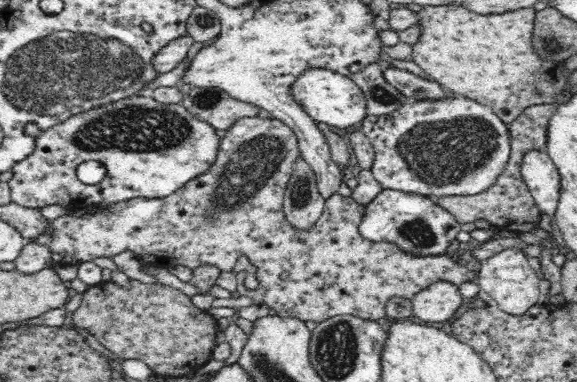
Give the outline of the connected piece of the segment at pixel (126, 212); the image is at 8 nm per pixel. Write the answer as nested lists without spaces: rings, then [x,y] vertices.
[[[261,114],[257,117],[241,117],[237,119],[229,129],[226,129],[226,133],[223,138],[219,139],[219,145],[217,145],[217,157],[213,161],[213,165],[209,169],[205,169],[201,175],[193,177],[191,181],[181,185],[179,189],[176,189],[171,195],[167,197],[161,197],[161,199],[147,199],[147,198],[133,198],[127,201],[115,201],[115,203],[109,203],[104,205],[102,210],[94,213],[83,213],[80,216],[75,214],[64,214],[55,219],[47,220],[49,225],[47,229],[33,237],[31,242],[35,242],[39,245],[43,245],[51,250],[52,264],[60,264],[61,266],[79,265],[82,262],[93,262],[97,257],[110,257],[119,255],[123,251],[132,251],[141,257],[143,264],[153,265],[157,268],[169,269],[170,267],[181,265],[190,267],[192,270],[199,269],[199,266],[211,265],[215,269],[223,273],[233,272],[239,257],[247,257],[251,265],[255,266],[257,273],[255,278],[259,282],[257,289],[249,290],[245,286],[246,272],[239,271],[236,274],[236,291],[243,297],[249,297],[254,300],[256,305],[265,305],[276,311],[277,316],[281,317],[296,317],[306,322],[308,320],[316,321],[317,324],[322,321],[328,320],[330,317],[335,316],[355,316],[360,317],[364,320],[377,320],[380,317],[385,317],[385,303],[390,297],[404,297],[412,300],[412,298],[420,293],[423,289],[429,287],[437,281],[447,281],[451,284],[457,285],[458,287],[467,282],[476,282],[477,275],[474,271],[467,269],[467,266],[457,265],[455,261],[451,260],[451,257],[445,255],[440,256],[429,256],[429,257],[417,257],[411,256],[405,252],[401,252],[397,246],[390,244],[389,242],[371,242],[364,240],[359,235],[359,223],[361,223],[361,217],[363,217],[364,206],[357,203],[351,196],[341,196],[338,192],[331,195],[331,197],[325,200],[323,205],[323,213],[321,217],[316,221],[315,225],[309,230],[295,230],[289,222],[285,222],[285,216],[283,216],[283,204],[284,193],[292,176],[294,165],[300,157],[300,147],[298,146],[298,137],[296,133],[286,123],[279,119],[270,117],[268,114]]]

